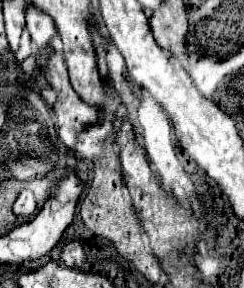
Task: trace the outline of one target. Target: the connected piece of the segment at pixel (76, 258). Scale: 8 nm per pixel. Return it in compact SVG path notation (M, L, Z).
M66 242L64 248L62 248L60 258L68 268L84 268L84 264L88 260L80 242Z

